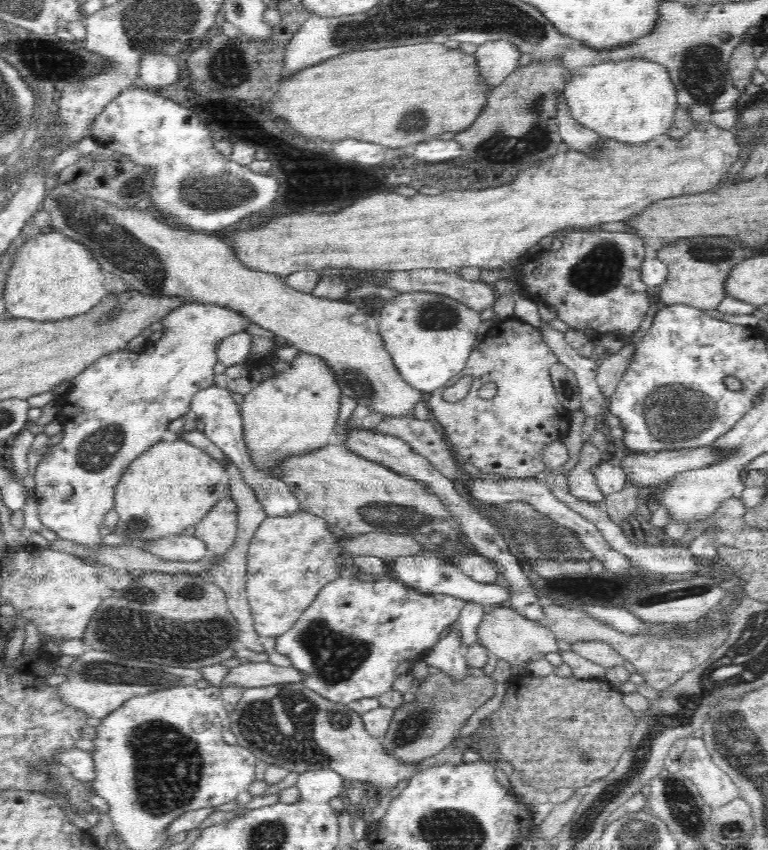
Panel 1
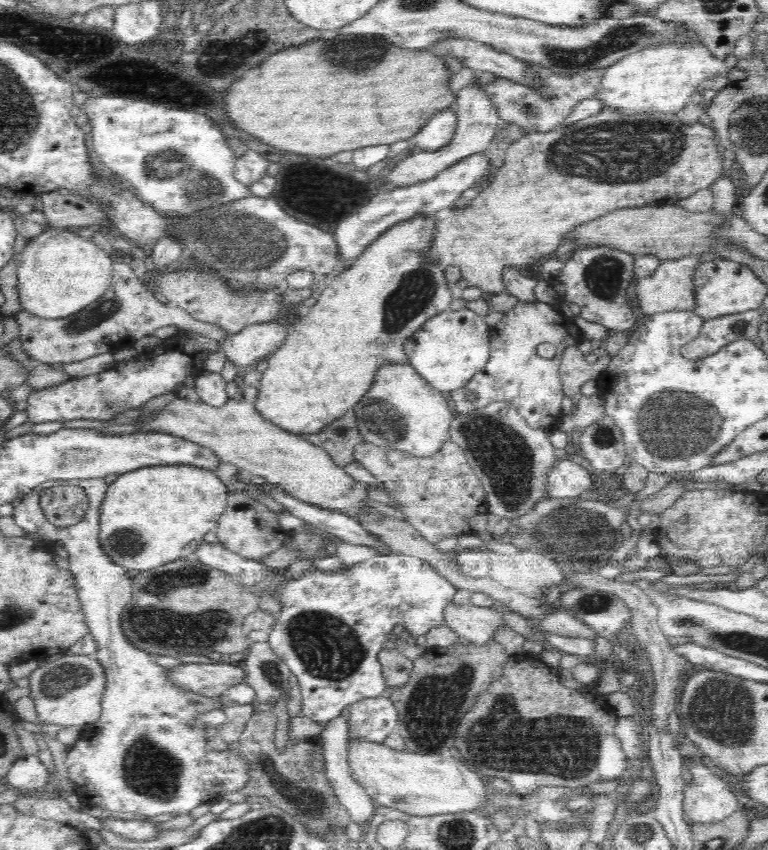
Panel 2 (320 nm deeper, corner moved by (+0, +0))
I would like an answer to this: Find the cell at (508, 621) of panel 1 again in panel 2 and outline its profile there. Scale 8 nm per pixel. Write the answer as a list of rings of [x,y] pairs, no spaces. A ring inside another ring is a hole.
[[[449,602],[443,610],[445,625],[450,627],[461,639],[466,638],[477,645],[493,638],[493,632],[504,626],[502,609],[481,607],[474,603],[458,605]]]

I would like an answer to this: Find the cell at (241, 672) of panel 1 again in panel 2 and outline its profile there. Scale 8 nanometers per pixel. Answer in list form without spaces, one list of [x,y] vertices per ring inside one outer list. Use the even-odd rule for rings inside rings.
[[[226,659],[210,664],[183,663],[167,668],[167,679],[174,686],[210,697],[219,697],[231,686],[242,683],[246,677],[241,664]]]

